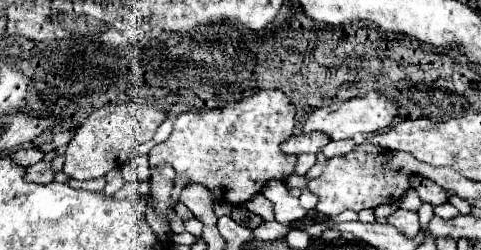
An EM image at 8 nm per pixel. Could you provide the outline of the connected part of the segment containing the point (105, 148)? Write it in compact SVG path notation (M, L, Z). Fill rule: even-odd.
M105 105L97 111L93 111L85 123L75 131L71 137L67 151L65 151L65 163L63 163L63 173L73 177L73 179L95 179L103 177L115 167L121 167L123 163L129 161L133 155L133 149L149 139L153 139L157 127L165 121L163 111L151 107L151 105Z

